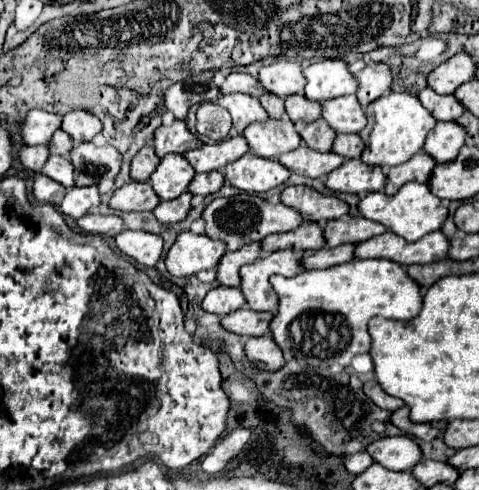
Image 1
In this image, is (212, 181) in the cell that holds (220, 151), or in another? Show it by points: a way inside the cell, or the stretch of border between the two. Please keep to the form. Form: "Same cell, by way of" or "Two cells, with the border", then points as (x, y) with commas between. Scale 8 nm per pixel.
Two cells, with the border (196, 173), (202, 174), (212, 171), (222, 171)

